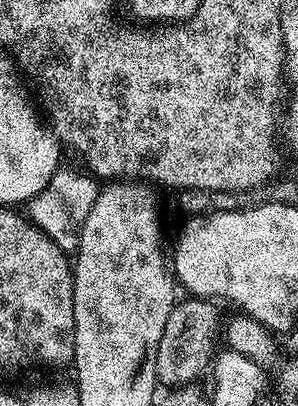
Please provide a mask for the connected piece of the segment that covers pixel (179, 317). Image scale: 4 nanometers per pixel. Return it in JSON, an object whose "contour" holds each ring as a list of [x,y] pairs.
{"contour":[[[208,300],[188,301],[192,302],[177,301],[176,307],[170,312],[170,320],[166,320],[166,328],[162,328],[162,340],[158,340],[156,380],[164,388],[179,388],[195,383],[196,377],[209,369],[218,346],[218,322],[214,320],[216,310],[212,307],[215,305]]]}

